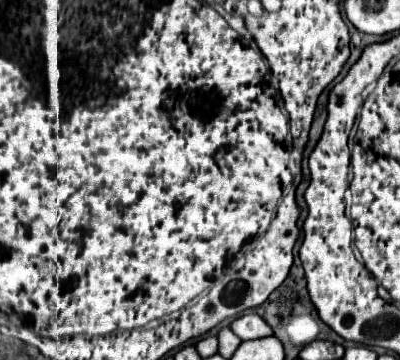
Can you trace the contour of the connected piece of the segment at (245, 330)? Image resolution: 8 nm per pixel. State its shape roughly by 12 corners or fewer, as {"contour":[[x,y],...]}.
{"contour":[[257,313],[243,315],[231,329],[243,341],[273,335],[273,329]]}

